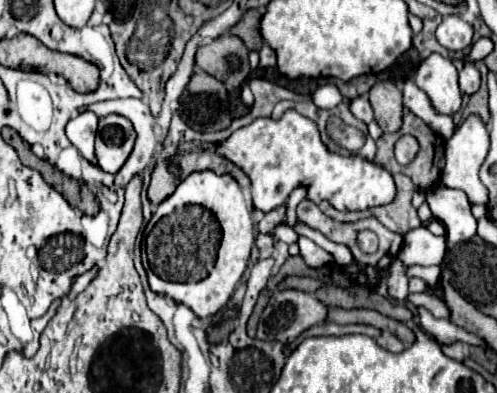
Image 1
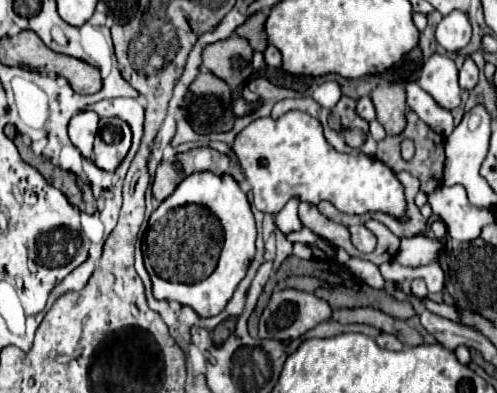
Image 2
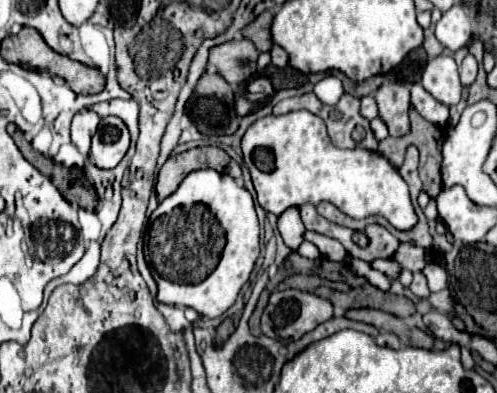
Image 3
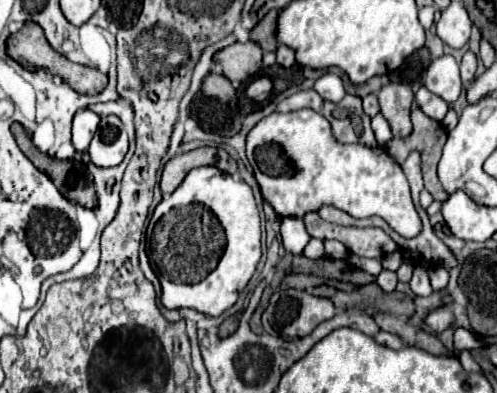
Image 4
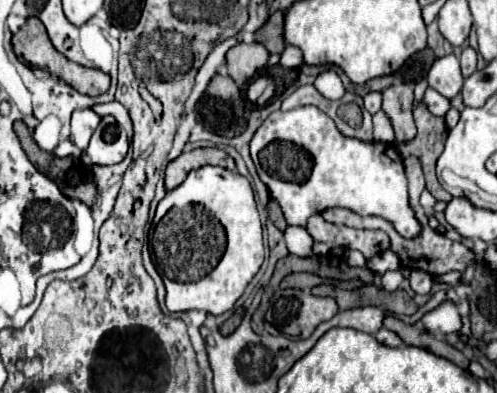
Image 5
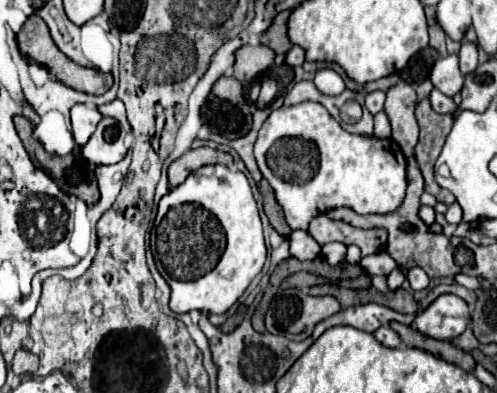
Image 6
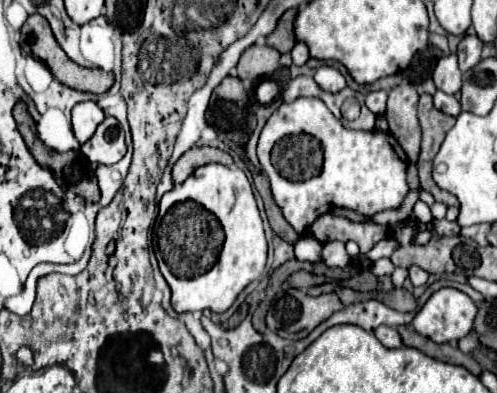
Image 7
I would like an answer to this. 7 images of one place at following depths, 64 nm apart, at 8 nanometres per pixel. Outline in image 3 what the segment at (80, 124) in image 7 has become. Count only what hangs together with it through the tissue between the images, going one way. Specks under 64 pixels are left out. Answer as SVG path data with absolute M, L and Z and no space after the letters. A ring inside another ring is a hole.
M82 110L78 112L74 118L72 118L72 128L70 128L70 134L72 134L72 144L84 154L88 156L90 154L90 142L92 142L92 136L96 134L98 130L98 114L92 112L92 110Z

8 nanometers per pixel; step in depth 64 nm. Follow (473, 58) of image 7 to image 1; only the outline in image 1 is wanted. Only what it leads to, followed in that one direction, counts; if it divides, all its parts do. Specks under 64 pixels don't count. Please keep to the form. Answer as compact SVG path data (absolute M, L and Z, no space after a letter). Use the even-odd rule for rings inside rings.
M464 64L460 72L460 90L472 96L474 92L478 92L478 88L480 88L480 72L476 70L474 64Z

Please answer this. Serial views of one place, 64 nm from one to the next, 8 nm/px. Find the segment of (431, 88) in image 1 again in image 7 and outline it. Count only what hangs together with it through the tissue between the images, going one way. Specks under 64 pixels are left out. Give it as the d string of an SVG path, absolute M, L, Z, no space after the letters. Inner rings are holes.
M456 54L444 56L438 60L434 72L432 72L432 80L436 84L438 90L446 92L446 94L456 94L462 86L462 72L458 68L458 58Z

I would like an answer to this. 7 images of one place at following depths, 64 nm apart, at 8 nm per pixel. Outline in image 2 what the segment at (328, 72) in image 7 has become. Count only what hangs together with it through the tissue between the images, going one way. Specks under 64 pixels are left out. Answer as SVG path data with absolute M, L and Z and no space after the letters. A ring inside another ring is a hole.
M334 80L320 84L320 86L314 90L314 94L312 94L312 98L314 98L320 106L324 106L324 108L334 108L334 106L338 104L340 96L342 96L342 94L340 94L340 86L338 86Z

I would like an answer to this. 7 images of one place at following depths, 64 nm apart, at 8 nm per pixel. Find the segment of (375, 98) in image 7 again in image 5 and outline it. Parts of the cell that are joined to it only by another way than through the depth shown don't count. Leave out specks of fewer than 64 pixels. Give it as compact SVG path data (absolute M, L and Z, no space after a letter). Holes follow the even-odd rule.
M368 92L364 96L364 108L370 112L370 114L376 114L380 110L380 104L382 104L382 94L380 92Z

